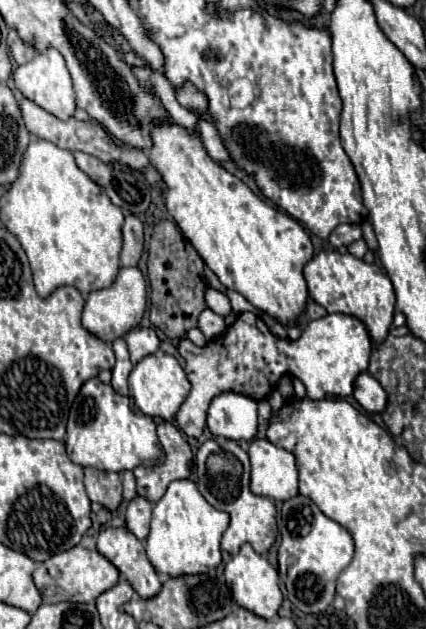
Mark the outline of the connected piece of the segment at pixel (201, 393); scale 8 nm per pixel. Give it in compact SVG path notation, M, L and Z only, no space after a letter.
M242 312L226 326L224 334L212 338L204 346L192 344L188 338L178 342L178 352L186 360L186 374L192 390L176 414L178 428L186 436L202 436L206 426L206 410L220 392L238 392L254 400L264 400L278 386L284 374L296 376L306 386L310 400L320 400L320 390L332 396L350 396L354 378L368 368L372 352L370 336L364 324L348 314L326 314L320 320L310 320L298 340L274 336L260 316Z

